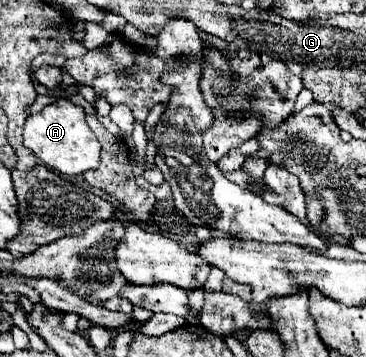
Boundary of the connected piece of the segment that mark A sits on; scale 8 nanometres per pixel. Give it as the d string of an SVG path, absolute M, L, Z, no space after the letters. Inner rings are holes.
M57 99L41 113L29 115L23 127L23 145L31 149L43 165L61 175L81 175L99 167L101 145L85 123L85 111L73 105L69 99Z

